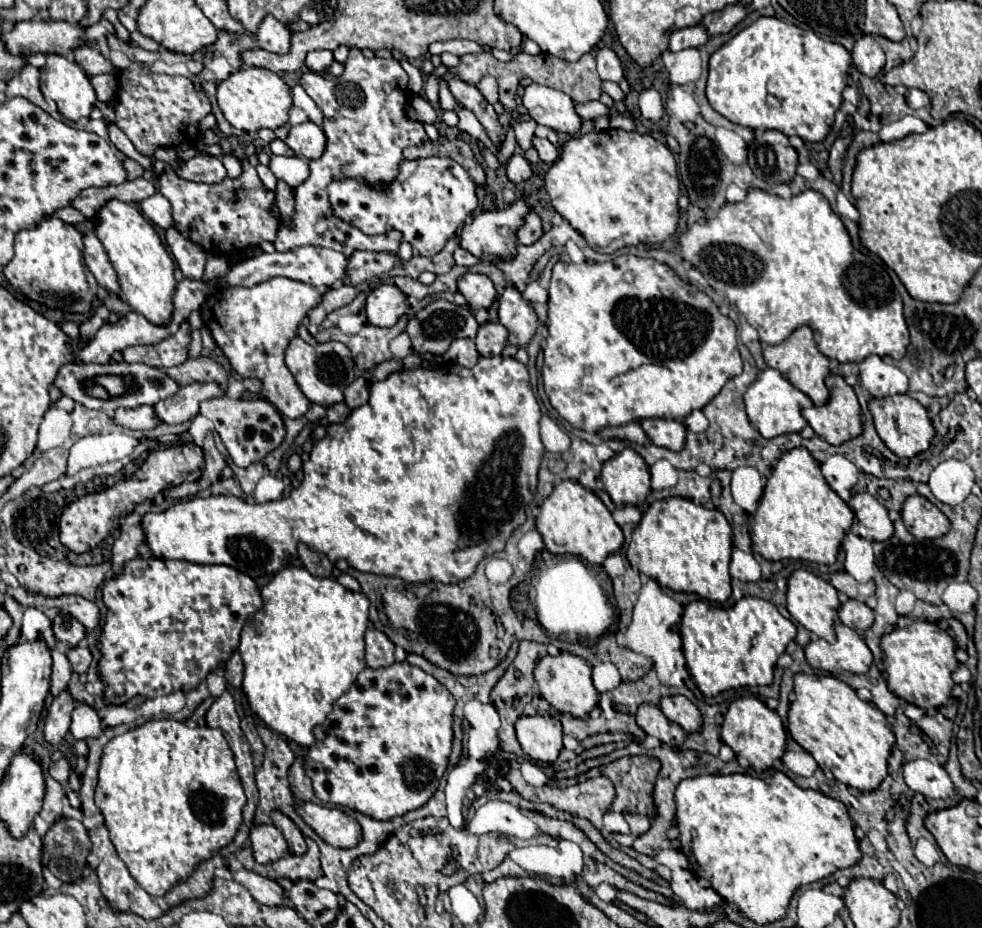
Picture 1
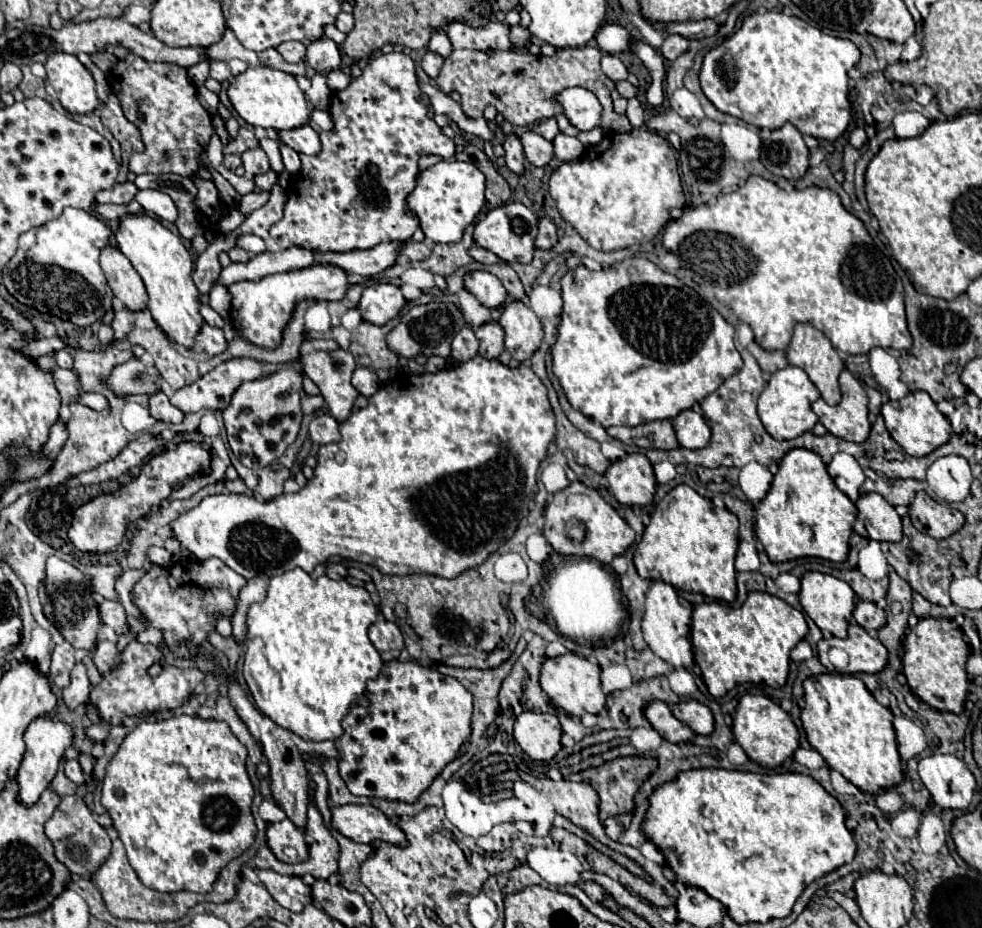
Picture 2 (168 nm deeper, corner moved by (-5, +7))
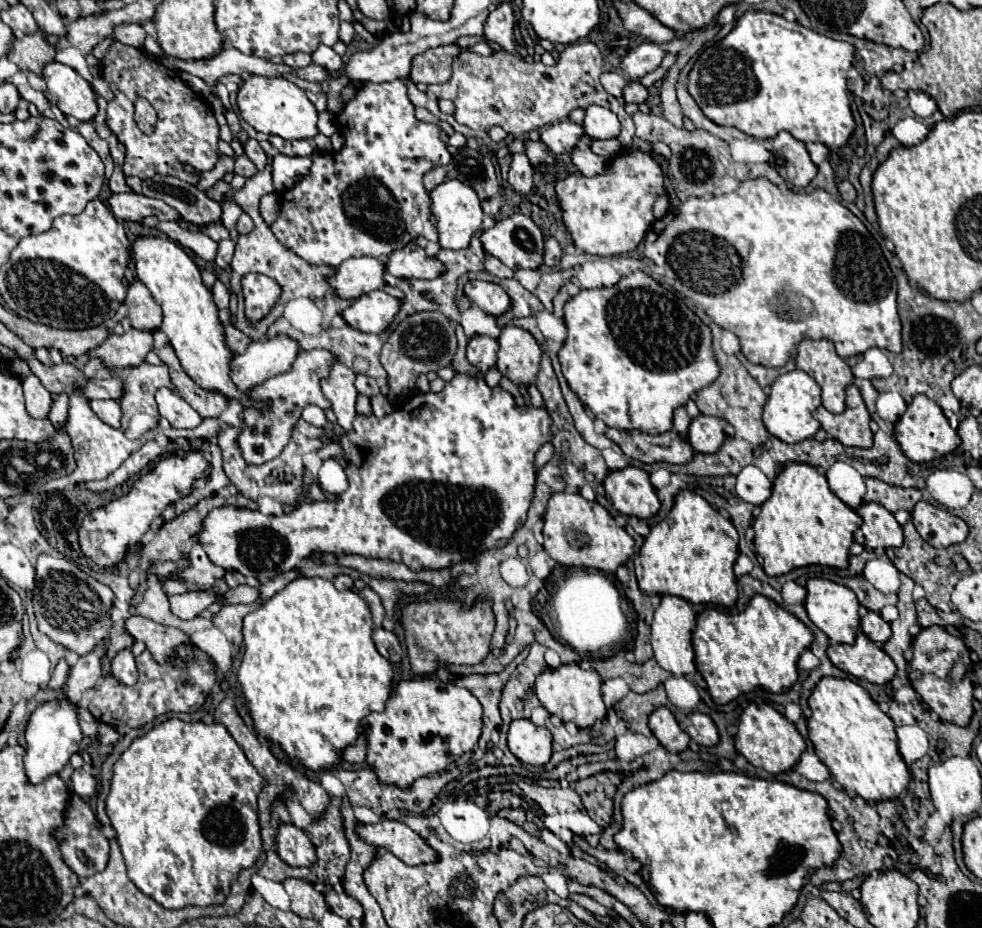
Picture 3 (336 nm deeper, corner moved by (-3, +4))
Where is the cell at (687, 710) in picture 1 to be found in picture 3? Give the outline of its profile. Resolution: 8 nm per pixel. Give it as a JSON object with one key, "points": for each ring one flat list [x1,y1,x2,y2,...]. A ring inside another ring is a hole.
{"points":[[701,712,687,714,681,720,681,728,691,736,693,742,697,742,701,746,715,746,719,742,717,728,707,714,701,714]]}

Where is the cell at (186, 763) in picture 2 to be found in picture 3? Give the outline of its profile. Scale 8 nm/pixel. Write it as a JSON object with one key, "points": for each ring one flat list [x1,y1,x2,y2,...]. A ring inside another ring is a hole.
{"points":[[169,718,157,726,153,726,147,734,137,736,131,746,121,754,121,758,113,766,113,778,111,778,111,790,105,800,105,810,111,820,111,826,117,832,117,842,121,846,127,874,131,882,147,896,151,896,155,902,159,902,165,908,185,908,185,906,211,906,221,904,229,896,229,886,235,876,253,866,261,854,261,834,259,834,259,822,257,822,257,794,263,786,263,778,255,770,255,766,247,760,245,752,237,746,237,742,231,738,227,728,223,724,205,724,205,722,183,722,179,718]]}

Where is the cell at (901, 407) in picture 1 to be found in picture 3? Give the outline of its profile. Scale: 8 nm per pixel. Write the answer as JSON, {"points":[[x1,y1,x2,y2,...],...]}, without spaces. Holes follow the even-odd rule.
{"points":[[923,394,913,398,913,402,899,416,899,420,895,422,893,428,895,428,895,440,899,442,903,454,913,462,931,462,935,458,941,458,949,452,953,452,959,446,959,436,949,426,943,410]]}

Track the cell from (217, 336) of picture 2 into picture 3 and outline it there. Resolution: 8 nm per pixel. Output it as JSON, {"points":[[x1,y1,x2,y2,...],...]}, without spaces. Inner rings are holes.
{"points":[[229,324,229,334,225,334,225,344,229,346,233,354,241,354,251,344,251,340,243,332,239,332,235,326]]}

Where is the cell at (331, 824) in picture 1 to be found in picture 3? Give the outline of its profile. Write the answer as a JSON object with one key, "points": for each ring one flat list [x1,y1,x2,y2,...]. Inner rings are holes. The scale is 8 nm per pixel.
{"points":[[383,818,375,824,359,822,355,826,355,834,375,848,389,850,409,866,435,860,435,852,431,852,431,846,427,846,425,840,417,836,407,824,397,820]]}

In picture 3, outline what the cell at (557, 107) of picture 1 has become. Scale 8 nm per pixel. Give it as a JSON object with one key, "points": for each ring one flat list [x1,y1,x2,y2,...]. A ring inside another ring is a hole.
{"points":[[587,106,585,108,585,118,583,118,583,130,589,138,593,140,609,140,619,134,619,120,617,116,601,106]]}

